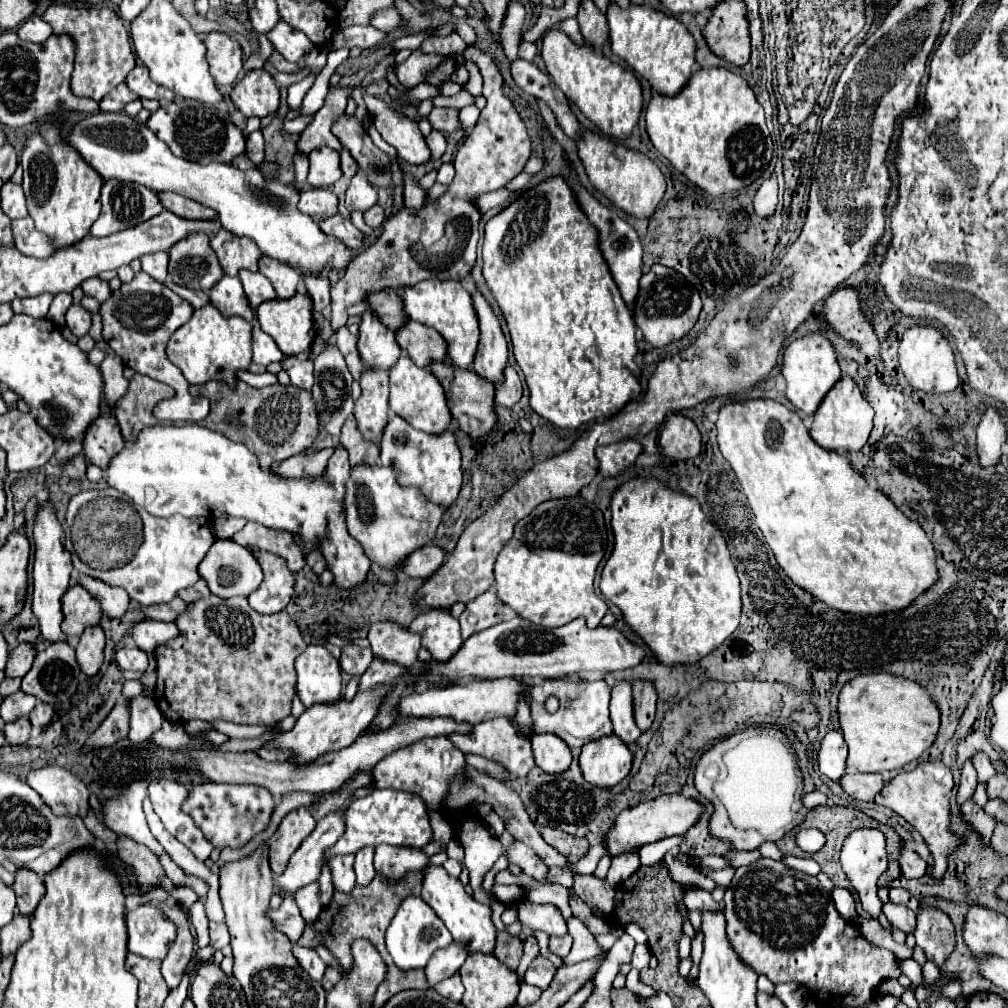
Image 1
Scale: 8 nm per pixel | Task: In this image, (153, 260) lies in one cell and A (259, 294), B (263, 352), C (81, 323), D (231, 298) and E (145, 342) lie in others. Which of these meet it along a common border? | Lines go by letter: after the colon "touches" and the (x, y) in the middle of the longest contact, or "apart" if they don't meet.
A: apart
B: apart
C: apart
D: apart
E: touches (152, 277)

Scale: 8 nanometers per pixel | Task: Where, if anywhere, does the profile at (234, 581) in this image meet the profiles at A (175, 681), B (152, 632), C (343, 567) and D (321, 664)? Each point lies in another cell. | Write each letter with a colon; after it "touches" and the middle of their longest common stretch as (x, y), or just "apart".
A: touches (230, 597)
B: apart
C: apart
D: apart

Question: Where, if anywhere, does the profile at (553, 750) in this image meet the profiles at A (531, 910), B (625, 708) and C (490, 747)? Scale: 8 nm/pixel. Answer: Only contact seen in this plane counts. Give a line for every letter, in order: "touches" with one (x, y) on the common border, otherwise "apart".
A: apart
B: apart
C: touches (532, 751)

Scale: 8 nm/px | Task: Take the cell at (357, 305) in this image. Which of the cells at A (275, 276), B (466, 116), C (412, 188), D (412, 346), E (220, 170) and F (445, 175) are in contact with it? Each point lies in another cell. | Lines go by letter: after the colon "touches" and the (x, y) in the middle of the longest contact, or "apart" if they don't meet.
A: apart
B: touches (476, 121)
C: touches (414, 208)
D: apart
E: touches (352, 259)
F: touches (453, 174)

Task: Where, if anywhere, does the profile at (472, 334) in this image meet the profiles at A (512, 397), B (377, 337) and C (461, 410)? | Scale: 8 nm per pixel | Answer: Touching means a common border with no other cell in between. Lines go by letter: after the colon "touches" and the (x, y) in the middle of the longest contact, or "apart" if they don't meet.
A: apart
B: apart
C: touches (456, 367)

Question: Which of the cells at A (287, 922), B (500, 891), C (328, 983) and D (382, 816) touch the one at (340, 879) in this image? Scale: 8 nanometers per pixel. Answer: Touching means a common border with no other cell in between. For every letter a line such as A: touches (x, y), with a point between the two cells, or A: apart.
A: apart
B: apart
C: apart
D: touches (338, 855)

